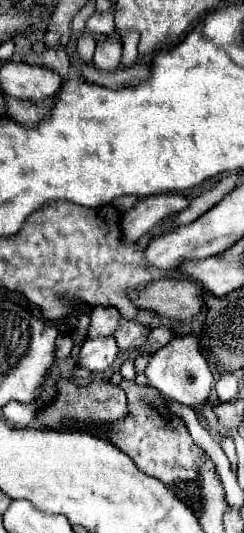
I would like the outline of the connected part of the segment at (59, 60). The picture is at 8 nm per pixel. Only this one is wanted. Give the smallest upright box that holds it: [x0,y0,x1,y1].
[42,47,68,79]

